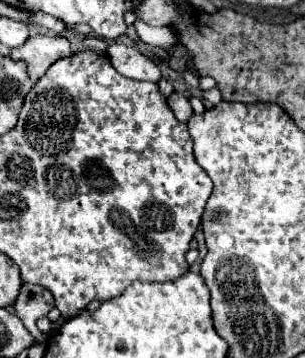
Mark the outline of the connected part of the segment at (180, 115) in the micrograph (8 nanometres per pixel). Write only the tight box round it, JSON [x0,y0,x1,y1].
[167,93,193,121]

